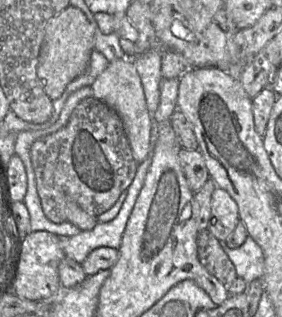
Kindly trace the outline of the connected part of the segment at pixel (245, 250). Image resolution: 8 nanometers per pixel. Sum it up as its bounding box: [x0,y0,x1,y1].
[220,237,264,283]

